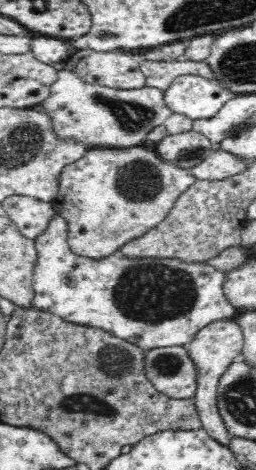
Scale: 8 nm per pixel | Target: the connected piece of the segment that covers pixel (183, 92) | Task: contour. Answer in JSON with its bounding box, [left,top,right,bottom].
[164,74,236,121]

